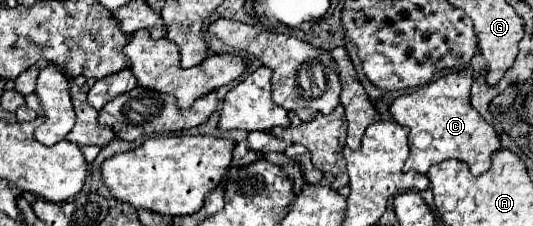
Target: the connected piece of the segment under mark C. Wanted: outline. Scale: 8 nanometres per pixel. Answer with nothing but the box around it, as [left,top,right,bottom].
[389,69,501,175]

